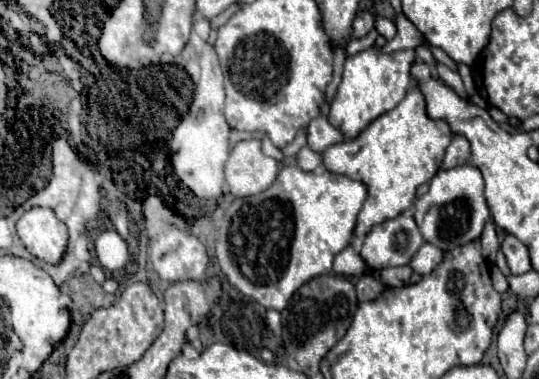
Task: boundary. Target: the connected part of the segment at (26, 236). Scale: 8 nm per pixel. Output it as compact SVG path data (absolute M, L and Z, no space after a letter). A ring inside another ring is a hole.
M32 207L18 219L16 231L24 247L34 257L50 265L60 263L66 251L68 231L66 231L66 225L54 215L52 209Z

